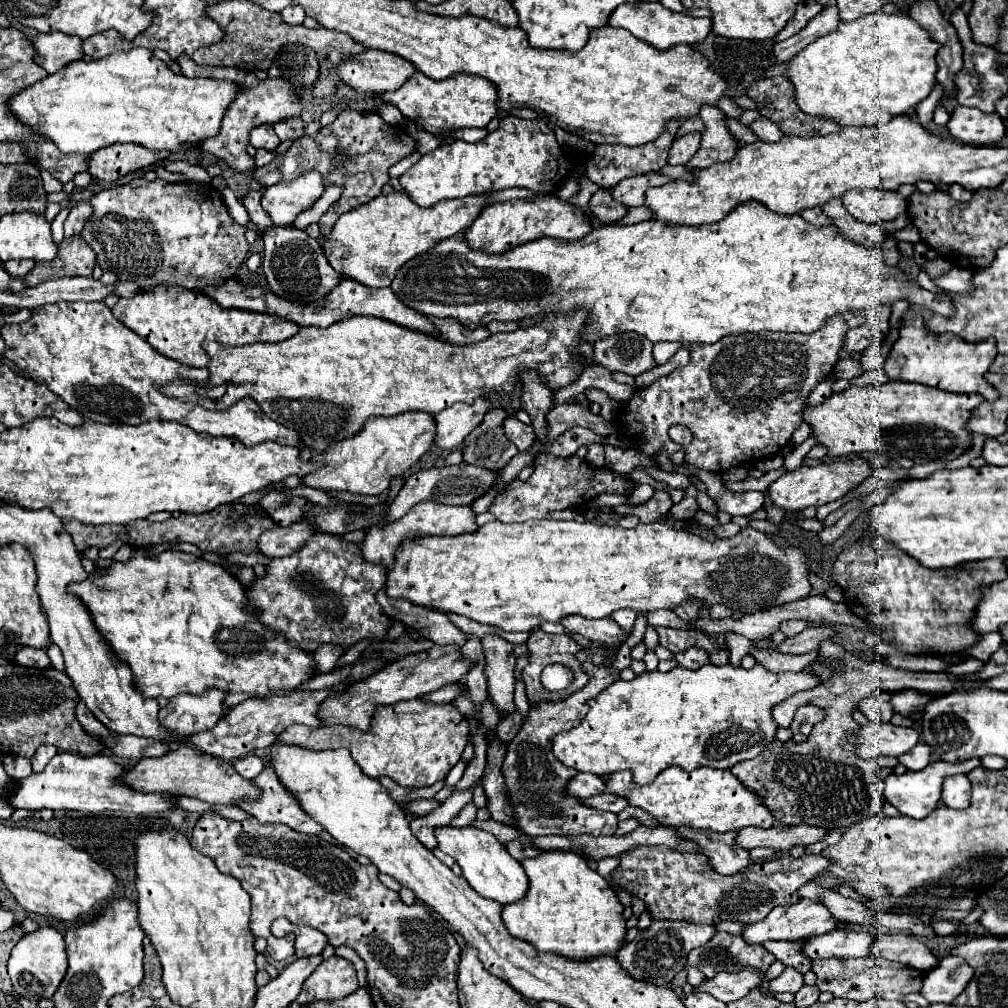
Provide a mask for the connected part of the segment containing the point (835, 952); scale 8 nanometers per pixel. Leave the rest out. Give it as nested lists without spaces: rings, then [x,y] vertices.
[[[833,929],[825,935],[811,935],[811,939],[803,939],[803,953],[811,961],[821,957],[871,957],[871,945],[871,933]]]

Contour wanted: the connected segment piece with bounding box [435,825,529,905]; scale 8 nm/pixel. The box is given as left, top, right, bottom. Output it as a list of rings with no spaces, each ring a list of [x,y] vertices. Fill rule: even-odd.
[[[435,827],[435,835],[437,835],[437,843],[439,849],[447,855],[451,855],[459,867],[463,869],[463,877],[471,883],[471,887],[489,899],[499,901],[501,905],[507,903],[515,903],[519,899],[523,899],[523,895],[529,889],[529,879],[521,867],[521,863],[517,859],[513,859],[507,853],[507,847],[503,843],[499,843],[499,839],[495,839],[491,833],[477,829],[477,827]],[[445,829],[457,829],[457,831],[445,831]]]

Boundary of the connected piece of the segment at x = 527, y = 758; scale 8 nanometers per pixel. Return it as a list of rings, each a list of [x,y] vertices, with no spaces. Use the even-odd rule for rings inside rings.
[[[585,661],[583,669],[589,675],[589,683],[583,689],[571,693],[563,701],[539,703],[539,705],[531,707],[519,735],[511,743],[507,743],[507,757],[503,761],[503,777],[507,783],[507,791],[509,791],[509,801],[515,809],[517,827],[525,835],[531,835],[531,837],[541,837],[541,835],[563,835],[563,837],[593,835],[593,837],[599,837],[599,835],[613,835],[617,829],[619,819],[615,813],[605,813],[605,811],[585,807],[575,797],[569,797],[565,793],[567,781],[571,777],[575,777],[577,771],[559,763],[559,759],[555,759],[553,749],[551,749],[551,739],[555,737],[555,733],[569,731],[569,729],[577,727],[577,723],[589,711],[587,701],[593,699],[595,695],[599,695],[613,681],[619,679],[619,671],[609,669],[607,665],[597,667],[591,661]]]

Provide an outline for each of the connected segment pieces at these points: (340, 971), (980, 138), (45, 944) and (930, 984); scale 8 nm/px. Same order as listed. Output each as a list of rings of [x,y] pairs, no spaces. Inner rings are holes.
[[[333,955],[325,959],[319,969],[313,971],[313,975],[309,975],[297,997],[297,1003],[303,1005],[317,999],[341,999],[343,995],[353,993],[357,987],[359,983],[353,963]]]
[[[955,107],[951,113],[951,119],[947,123],[947,129],[953,139],[969,145],[997,145],[1005,137],[1005,125],[997,113],[983,113],[973,107]]]
[[[41,927],[39,931],[25,935],[13,947],[7,967],[9,967],[13,987],[21,997],[25,997],[29,1001],[51,999],[55,995],[59,983],[63,981],[63,975],[67,973],[67,953],[65,953],[63,935],[53,927]]]
[[[947,955],[939,959],[939,967],[929,971],[923,979],[921,995],[929,1003],[951,1003],[957,995],[961,995],[975,975],[971,965],[959,955]]]

